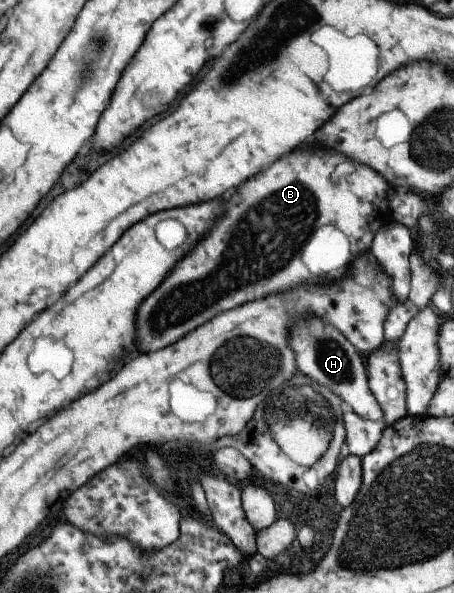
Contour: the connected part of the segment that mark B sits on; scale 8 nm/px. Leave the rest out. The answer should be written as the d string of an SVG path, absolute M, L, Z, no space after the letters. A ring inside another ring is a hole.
M293 151L283 155L277 163L259 171L257 177L247 179L237 187L227 199L223 209L225 215L217 219L207 237L203 237L173 267L153 295L145 297L145 303L141 303L141 309L137 311L139 347L145 351L167 347L217 313L271 293L281 293L307 283L327 285L341 281L346 270L354 270L362 262L375 232L384 229L391 219L385 213L388 211L386 191L389 188L389 183L377 171L331 151ZM317 223L337 227L347 237L350 250L349 263L323 277L309 275L297 257L299 247L305 244L307 235L317 228Z

